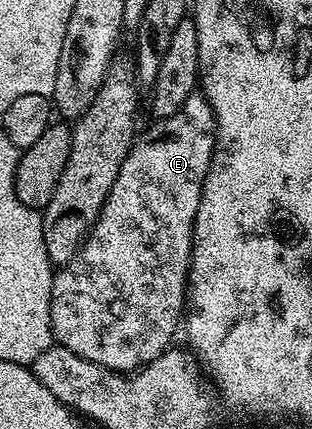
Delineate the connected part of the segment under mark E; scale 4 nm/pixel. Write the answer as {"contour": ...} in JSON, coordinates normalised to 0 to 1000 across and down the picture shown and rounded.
{"contour":[[[651,217],[612,219],[606,233],[593,233],[587,249],[551,275],[516,275],[487,287],[462,312],[455,305],[452,326],[436,329],[420,352],[401,364],[401,382],[388,382],[388,401],[375,401],[375,420],[362,420],[362,438],[349,438],[349,457],[317,497],[317,510],[304,517],[279,557],[266,562],[266,573],[247,587],[247,597],[234,597],[234,606],[221,606],[212,620],[192,620],[173,632],[176,650],[163,674],[163,776],[173,795],[186,804],[247,821],[247,830],[282,834],[311,848],[346,853],[353,862],[385,867],[429,867],[449,853],[503,839],[503,830],[551,814],[558,797],[548,795],[558,793],[571,769],[577,776],[612,627],[619,531],[631,513],[631,485],[644,476],[657,410],[676,389],[676,366],[689,361],[689,263]]]}

